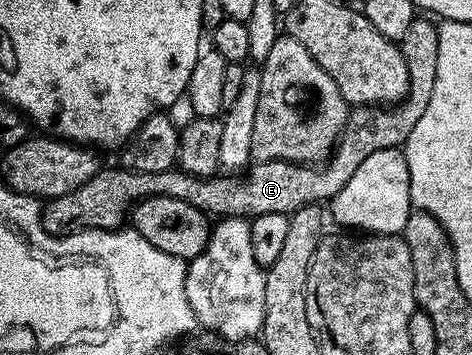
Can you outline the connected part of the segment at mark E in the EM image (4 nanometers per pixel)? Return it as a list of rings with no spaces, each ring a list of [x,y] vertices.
[[[415,18],[399,42],[403,62],[407,62],[407,94],[392,106],[359,104],[350,107],[345,128],[324,162],[314,166],[297,164],[293,160],[262,160],[254,163],[244,175],[218,174],[206,177],[192,176],[180,170],[143,174],[120,166],[105,166],[95,178],[91,178],[91,182],[79,186],[79,190],[71,190],[71,194],[63,194],[44,205],[43,223],[46,232],[60,238],[88,228],[113,230],[109,228],[119,227],[124,220],[126,223],[138,200],[146,200],[149,196],[166,196],[172,200],[191,202],[191,206],[200,212],[217,218],[268,218],[271,214],[290,217],[301,208],[320,205],[320,200],[332,201],[333,196],[339,194],[343,186],[347,186],[355,170],[359,170],[360,164],[369,155],[376,154],[378,150],[400,149],[407,142],[411,130],[415,130],[415,122],[423,118],[431,103],[431,93],[435,91],[435,73],[439,67],[437,24],[429,20]]]

